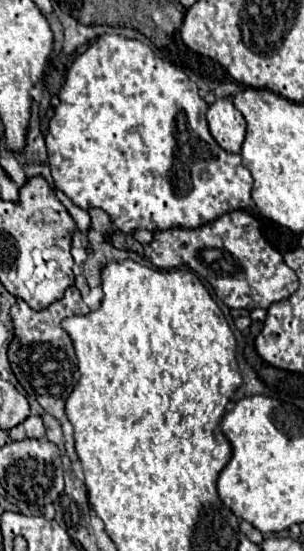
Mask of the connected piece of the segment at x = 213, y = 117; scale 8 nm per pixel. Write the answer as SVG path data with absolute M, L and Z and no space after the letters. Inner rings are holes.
M230 99L214 101L206 113L206 119L218 145L230 153L240 153L246 135L246 121L234 103Z

